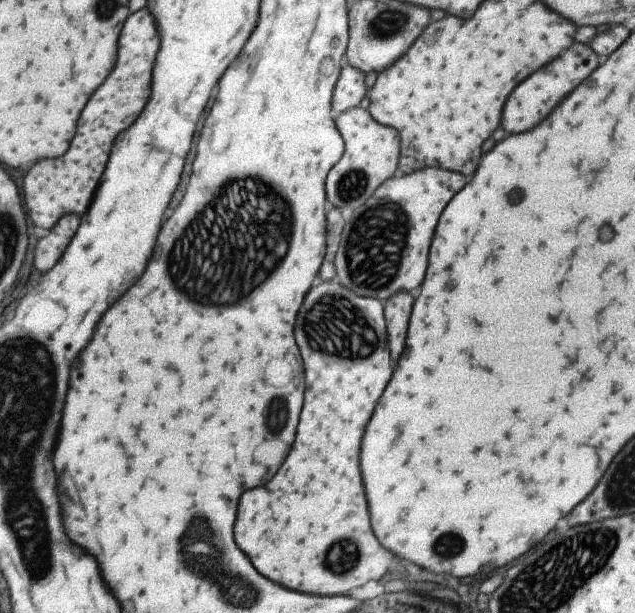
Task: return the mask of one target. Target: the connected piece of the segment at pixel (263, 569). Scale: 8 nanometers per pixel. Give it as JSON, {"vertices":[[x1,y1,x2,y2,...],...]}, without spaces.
{"vertices":[[318,283,316,287,312,287,306,293,304,303,302,303,302,307,296,315,294,339,296,339,296,345,300,349,300,357,304,361,304,377,306,377,306,391,304,391,300,421,298,421,298,427,296,427,296,437,294,437,294,443,290,447,290,453,286,455,284,463,274,473,274,477,268,483,260,485,260,487,254,487,250,491,244,491,244,495,240,495,238,509,236,509,236,521,234,521,234,543,250,559,250,563,256,567,256,571,260,571,260,575,264,575,266,579,270,579,270,581,274,581,282,587,302,591,302,593,314,593,314,595,338,595,338,593,346,593,350,589,356,589,370,579,372,581,380,579,386,573,386,569,392,565,394,555,388,549,384,549,376,541,376,537,372,535,368,505,366,505,366,499,364,499,364,485,362,485,360,467,358,467,358,451,360,451,360,439,362,439,364,427,366,427,366,423,368,423,368,419,370,419,370,415,376,407,376,401,380,399,388,379,392,377,392,367,390,367,388,347,386,347,385,322,382,317,383,303,380,305,376,299,364,299,364,297,352,295,350,291,344,291,344,287,340,287,338,283]]}

